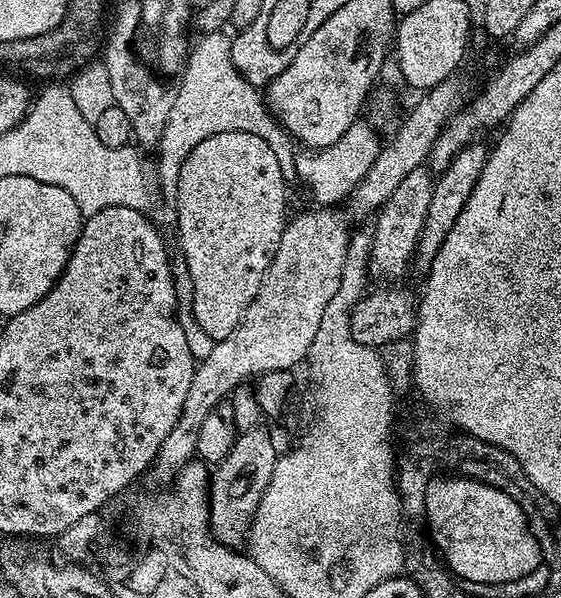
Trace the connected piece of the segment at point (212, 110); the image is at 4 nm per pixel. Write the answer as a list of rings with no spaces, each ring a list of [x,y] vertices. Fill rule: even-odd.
[[[217,31],[216,33],[208,33],[207,35],[202,35],[199,38],[199,43],[189,48],[188,54],[186,56],[186,68],[182,74],[182,80],[180,81],[180,89],[176,93],[176,105],[172,105],[172,114],[168,117],[168,125],[164,125],[164,133],[162,134],[162,140],[158,142],[156,148],[156,154],[158,154],[158,179],[162,182],[162,191],[170,197],[177,196],[178,193],[178,178],[180,177],[180,169],[184,165],[184,161],[188,157],[188,153],[192,153],[192,149],[196,149],[196,145],[200,145],[200,141],[204,141],[207,137],[216,137],[216,133],[256,133],[256,137],[261,137],[263,141],[268,141],[268,146],[272,148],[272,153],[276,153],[276,161],[280,161],[280,173],[284,173],[287,184],[294,185],[297,179],[300,179],[300,173],[296,169],[296,143],[292,138],[289,131],[274,118],[267,100],[264,98],[263,92],[250,84],[249,81],[243,75],[239,73],[236,69],[236,65],[232,61],[232,53],[230,52],[230,40],[231,36],[229,34],[223,33],[222,31]]]

